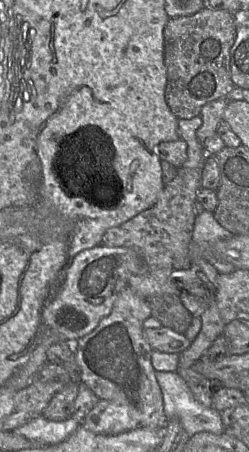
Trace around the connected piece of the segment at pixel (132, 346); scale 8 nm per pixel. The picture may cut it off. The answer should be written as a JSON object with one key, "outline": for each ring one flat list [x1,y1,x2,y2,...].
{"outline":[[129,285,118,295,111,313,101,319,97,327,84,337,73,342,76,362,79,369,79,383,88,386,101,400,107,400,127,408,138,422,138,427,164,429,167,417,164,411,163,397,152,365,152,348,143,334,143,323,151,316,148,299,136,295]]}

